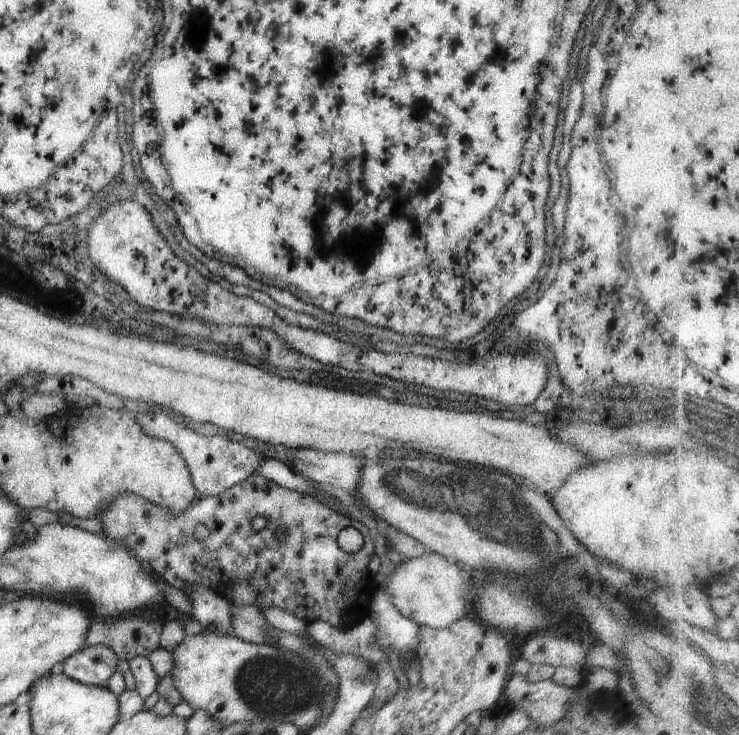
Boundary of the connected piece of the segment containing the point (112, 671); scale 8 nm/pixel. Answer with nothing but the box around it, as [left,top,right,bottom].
[63,644,125,698]

